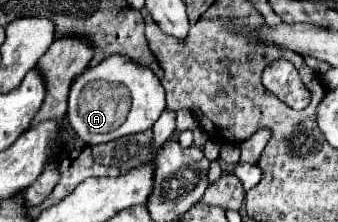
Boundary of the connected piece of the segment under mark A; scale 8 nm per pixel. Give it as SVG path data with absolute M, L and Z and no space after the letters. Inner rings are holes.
M110 55L96 67L86 67L86 71L82 71L72 81L66 119L72 131L86 145L92 147L98 143L108 143L118 137L150 129L164 109L164 87L158 81L158 77L148 67L142 67L124 55ZM128 93L132 97L132 103L130 109L124 113L124 107L118 103L120 99L126 99Z

